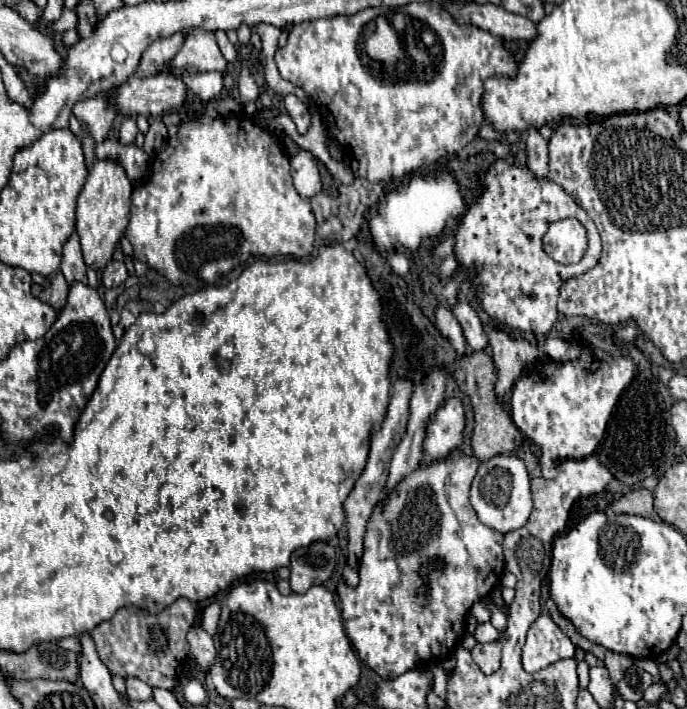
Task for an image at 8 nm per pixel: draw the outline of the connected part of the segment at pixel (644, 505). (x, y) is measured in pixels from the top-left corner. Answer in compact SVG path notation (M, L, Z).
M635 489L613 503L615 513L629 513L641 517L653 517L653 493L647 489Z

